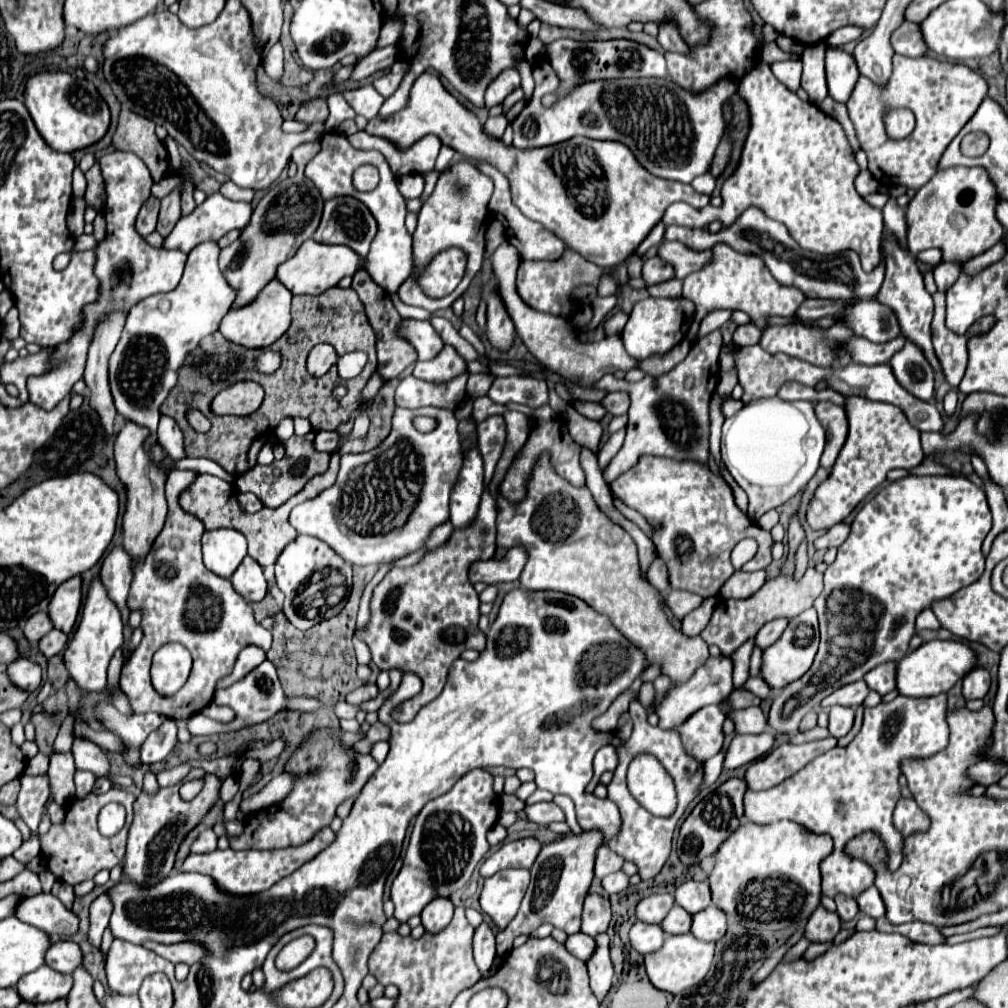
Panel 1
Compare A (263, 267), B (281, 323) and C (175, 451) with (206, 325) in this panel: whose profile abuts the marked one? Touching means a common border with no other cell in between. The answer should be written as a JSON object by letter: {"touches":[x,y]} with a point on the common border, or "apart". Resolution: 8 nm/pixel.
{"A":{"touches":[226,278]},"B":{"touches":[222,318]},"C":{"touches":[157,427]}}

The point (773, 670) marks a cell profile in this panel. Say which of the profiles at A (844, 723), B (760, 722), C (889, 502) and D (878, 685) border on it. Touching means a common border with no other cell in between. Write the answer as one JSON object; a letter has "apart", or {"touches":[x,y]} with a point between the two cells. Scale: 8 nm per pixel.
{"A":"apart","B":"apart","C":{"touches":[814,656]},"D":"apart"}

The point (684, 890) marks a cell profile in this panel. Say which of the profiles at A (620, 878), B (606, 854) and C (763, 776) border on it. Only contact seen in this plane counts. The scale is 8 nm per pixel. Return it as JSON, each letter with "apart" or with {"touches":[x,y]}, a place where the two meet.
{"A":"apart","B":"apart","C":"apart"}

